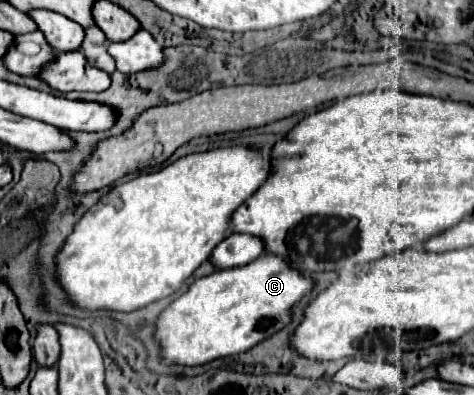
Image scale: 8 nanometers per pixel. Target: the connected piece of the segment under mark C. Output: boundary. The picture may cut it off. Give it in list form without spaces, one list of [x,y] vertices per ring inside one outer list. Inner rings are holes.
[[[264,252],[248,266],[224,268],[198,278],[156,322],[162,356],[166,362],[196,366],[214,358],[242,354],[288,326],[292,322],[294,306],[314,288],[314,284],[314,278],[298,272],[288,266],[282,256],[270,252]]]

